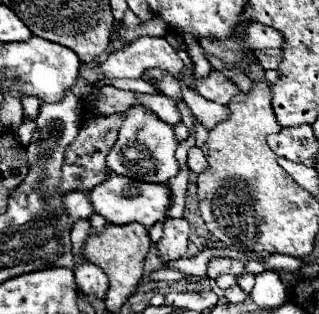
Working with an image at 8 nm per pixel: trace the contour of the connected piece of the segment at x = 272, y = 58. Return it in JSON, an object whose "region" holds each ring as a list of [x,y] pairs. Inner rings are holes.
{"region":[[[264,49],[264,51],[254,51],[254,55],[258,57],[260,65],[264,69],[276,69],[282,61],[282,49]]]}

